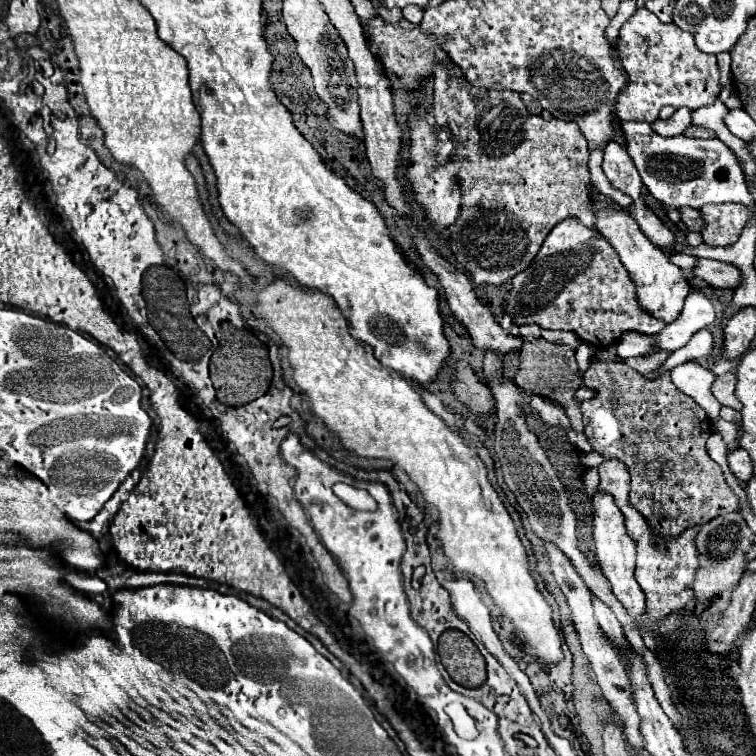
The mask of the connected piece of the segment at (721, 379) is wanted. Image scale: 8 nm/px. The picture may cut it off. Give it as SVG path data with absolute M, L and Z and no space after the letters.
M728 372L724 376L718 376L716 382L712 384L712 394L716 396L716 400L724 406L730 406L734 410L742 408L742 402L734 396L734 388L736 388L736 374Z

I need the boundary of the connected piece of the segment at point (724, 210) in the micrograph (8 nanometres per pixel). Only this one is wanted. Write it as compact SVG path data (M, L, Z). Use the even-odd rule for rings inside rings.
M706 204L700 208L706 222L702 238L710 246L730 246L738 240L750 212L742 204Z

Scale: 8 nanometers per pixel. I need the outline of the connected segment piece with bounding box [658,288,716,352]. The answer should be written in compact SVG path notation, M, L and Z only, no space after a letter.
M692 288L678 320L674 320L670 326L658 332L658 348L670 350L670 352L678 350L682 344L690 340L690 336L696 330L710 326L714 318L716 318L716 312L714 312L712 300L702 290Z

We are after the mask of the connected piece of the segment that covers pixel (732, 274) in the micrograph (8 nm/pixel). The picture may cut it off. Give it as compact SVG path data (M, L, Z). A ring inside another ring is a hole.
M700 260L700 266L694 270L694 274L708 284L714 284L716 288L730 288L736 290L742 282L742 272L728 262L716 262L716 260Z

